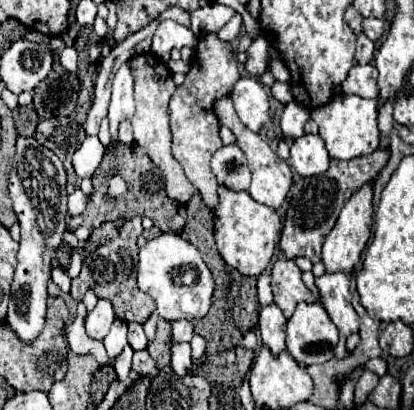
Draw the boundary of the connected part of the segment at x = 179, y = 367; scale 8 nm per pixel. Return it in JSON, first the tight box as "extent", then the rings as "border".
{"extent":[171,346,191,376],"border":[[[173,346],[171,348],[173,358],[171,358],[171,368],[175,370],[177,376],[183,376],[191,370],[191,348],[189,346]]]}

